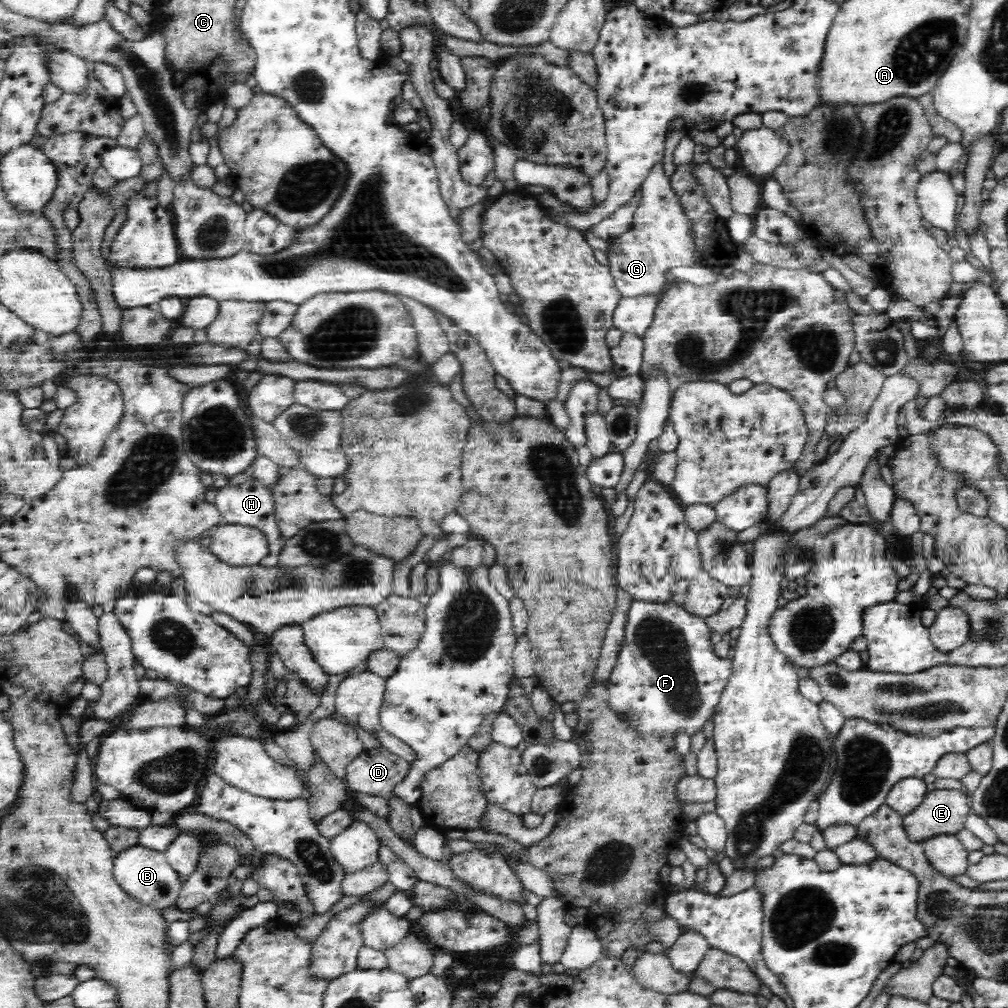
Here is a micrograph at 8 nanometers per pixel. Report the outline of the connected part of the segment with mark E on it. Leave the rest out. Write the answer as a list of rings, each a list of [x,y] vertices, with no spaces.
[[[966,790],[928,791],[918,808],[903,817],[903,825],[912,842],[923,842],[940,834],[956,834],[965,828],[971,810]]]

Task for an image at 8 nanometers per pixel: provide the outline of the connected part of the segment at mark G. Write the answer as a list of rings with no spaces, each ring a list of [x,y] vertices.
[[[663,162],[650,168],[641,184],[642,200],[632,217],[630,231],[608,241],[608,270],[622,297],[662,294],[668,286],[665,274],[676,266],[694,265],[694,241],[680,201],[676,199],[670,178],[664,175]]]

